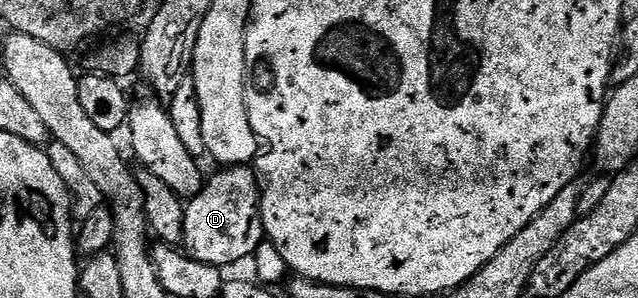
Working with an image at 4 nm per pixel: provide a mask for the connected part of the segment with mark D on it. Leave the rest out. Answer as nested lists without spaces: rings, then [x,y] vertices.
[[[250,165],[229,166],[206,179],[203,190],[186,203],[184,212],[184,245],[186,253],[201,260],[201,264],[228,268],[234,262],[243,262],[254,255],[255,250],[265,241],[263,232],[263,194],[259,190],[258,177]]]

